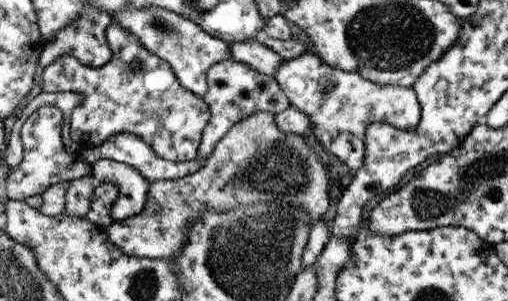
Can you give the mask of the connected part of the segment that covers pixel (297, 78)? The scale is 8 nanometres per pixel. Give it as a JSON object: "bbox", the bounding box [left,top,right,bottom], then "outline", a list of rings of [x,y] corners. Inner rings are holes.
{"bbox":[275,50,421,172],"outline":[[[310,50],[300,56],[284,60],[275,78],[285,91],[292,106],[310,117],[316,139],[330,150],[330,153],[338,157],[340,163],[343,163],[342,166],[347,166],[348,169],[353,169],[355,172],[363,166],[365,133],[372,123],[382,122],[400,129],[402,132],[412,132],[420,122],[421,108],[413,87],[374,84],[360,76],[358,72],[346,72],[326,64],[324,60],[320,59],[318,53]]]}

